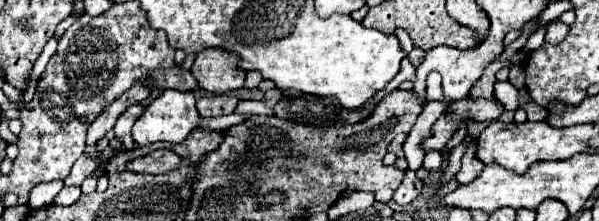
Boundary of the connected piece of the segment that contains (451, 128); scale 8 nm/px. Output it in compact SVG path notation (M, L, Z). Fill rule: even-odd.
M452 115L440 117L440 119L434 123L434 129L432 129L430 137L424 141L424 149L426 149L426 151L428 151L428 149L438 149L438 151L442 151L442 147L450 141L452 133L456 131L456 127L458 127L462 121L464 121L464 119L452 117Z

